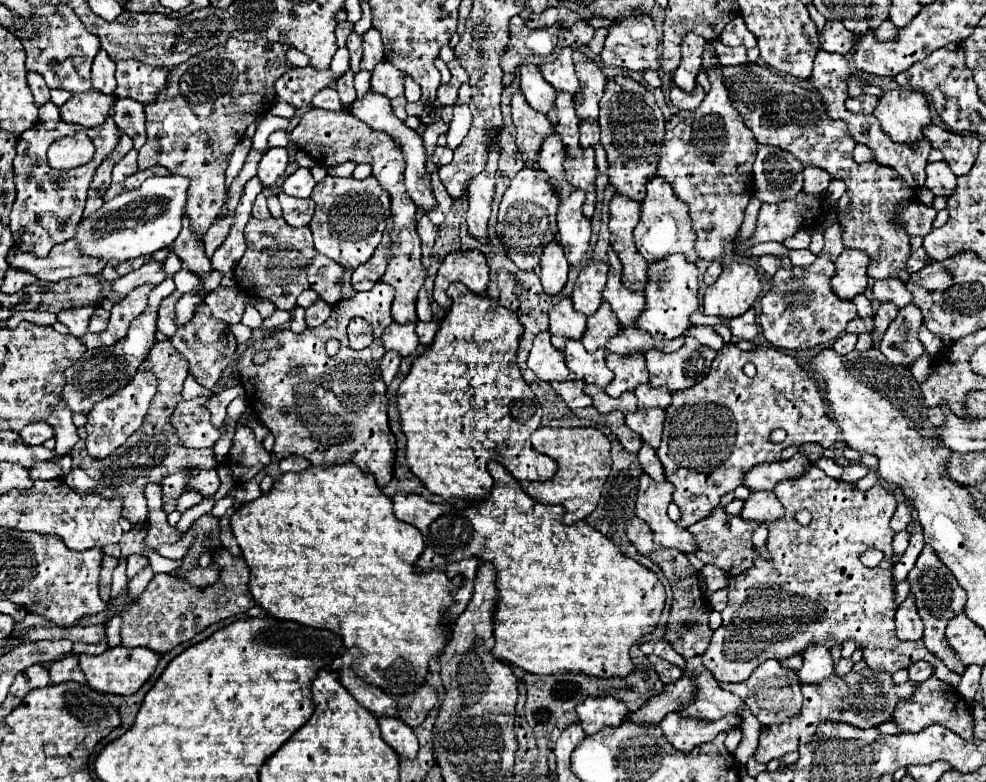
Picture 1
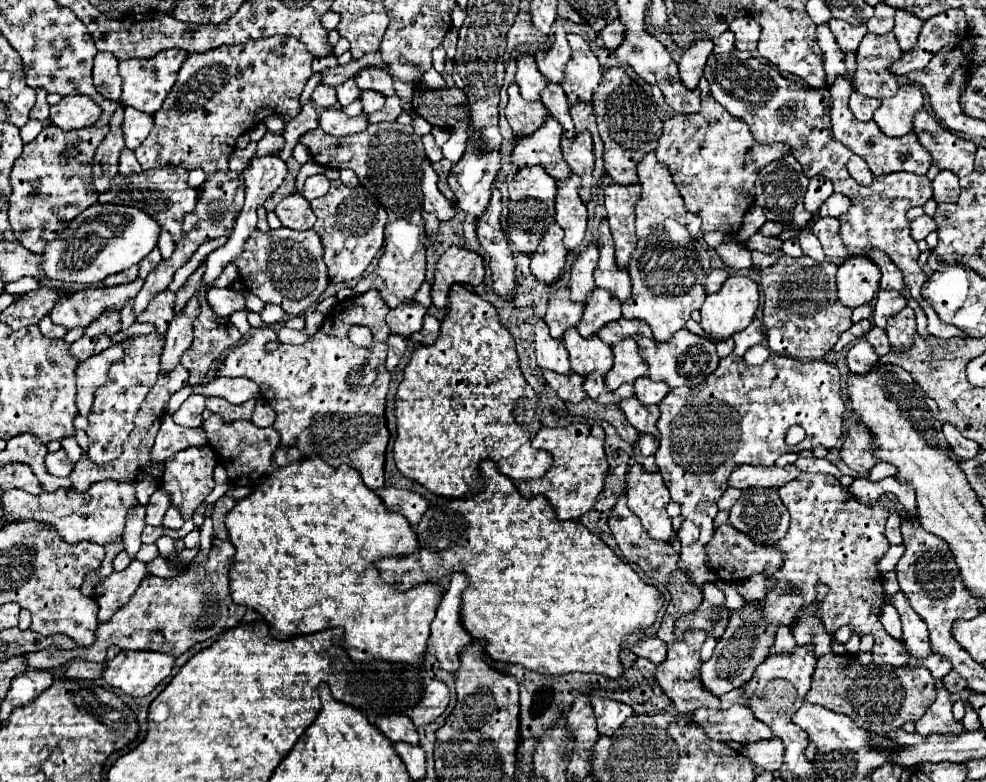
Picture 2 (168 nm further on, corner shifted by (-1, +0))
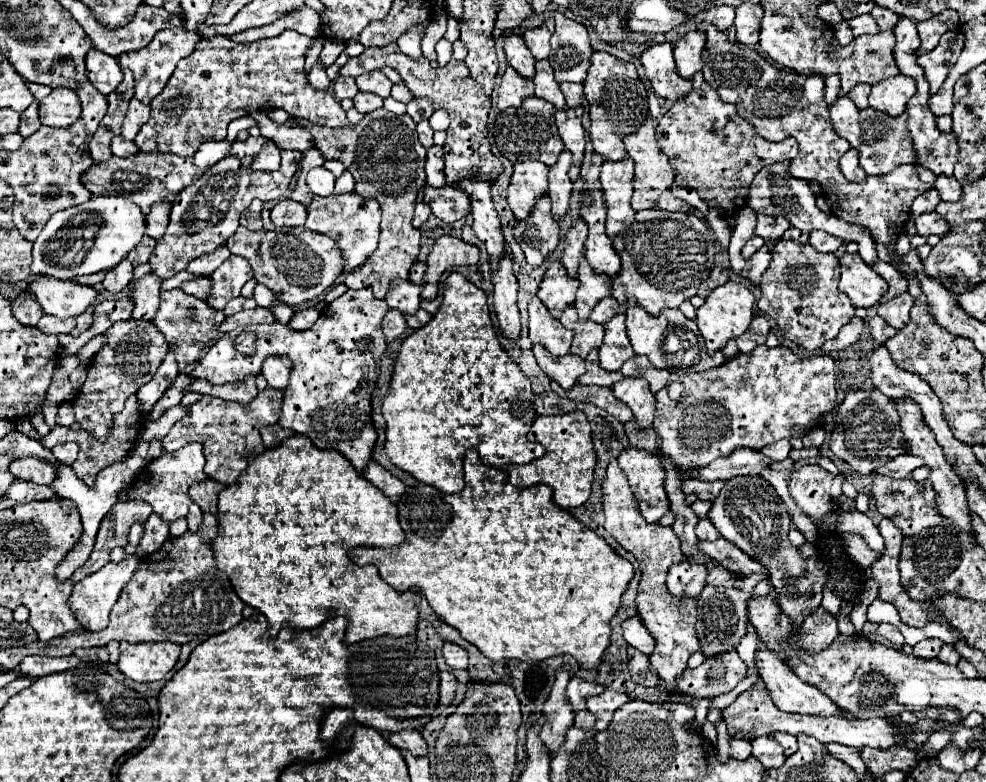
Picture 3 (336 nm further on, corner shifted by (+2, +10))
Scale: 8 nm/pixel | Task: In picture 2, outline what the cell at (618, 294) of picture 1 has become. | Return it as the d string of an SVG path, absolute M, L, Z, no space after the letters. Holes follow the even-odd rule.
M607 220L601 222L599 226L599 262L595 268L595 286L605 288L611 294L615 294L621 302L625 302L631 296L631 280L625 270L619 270L613 258L613 238L609 232Z

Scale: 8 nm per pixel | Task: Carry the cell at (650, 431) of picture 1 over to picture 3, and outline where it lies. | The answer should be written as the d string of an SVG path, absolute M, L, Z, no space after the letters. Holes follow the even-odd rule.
M624 378L612 386L612 392L634 412L634 418L642 428L652 426L656 398L644 378Z

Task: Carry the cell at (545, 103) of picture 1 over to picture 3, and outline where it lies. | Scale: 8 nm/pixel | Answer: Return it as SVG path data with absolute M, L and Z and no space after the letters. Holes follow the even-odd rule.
M508 36L506 38L506 44L504 44L504 52L506 52L506 58L508 58L508 64L524 78L532 80L534 78L534 56L528 52L528 46L524 44L522 36Z

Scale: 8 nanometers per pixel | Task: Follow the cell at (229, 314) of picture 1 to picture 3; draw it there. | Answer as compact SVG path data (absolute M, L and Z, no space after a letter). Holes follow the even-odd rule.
M196 278L196 280L184 282L182 290L188 292L188 294L192 294L198 300L208 300L208 296L212 292L212 280L210 278Z

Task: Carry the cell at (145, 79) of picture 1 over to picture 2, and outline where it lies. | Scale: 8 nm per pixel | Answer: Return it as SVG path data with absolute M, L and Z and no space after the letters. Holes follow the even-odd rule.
M161 50L155 58L151 60L121 60L119 62L119 74L123 78L123 94L121 94L121 102L125 106L133 106L141 112L147 112L147 114L155 114L165 96L171 92L175 80L177 80L177 72L181 68L181 64L185 62L187 58L187 52L185 50Z

